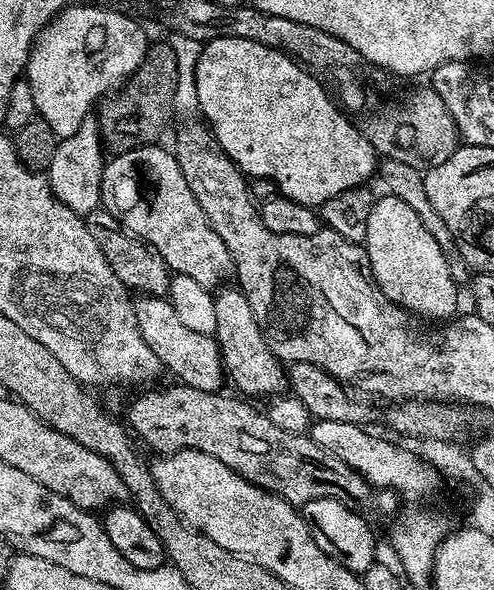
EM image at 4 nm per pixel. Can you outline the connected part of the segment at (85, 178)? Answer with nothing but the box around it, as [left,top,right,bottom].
[47,114,105,215]

